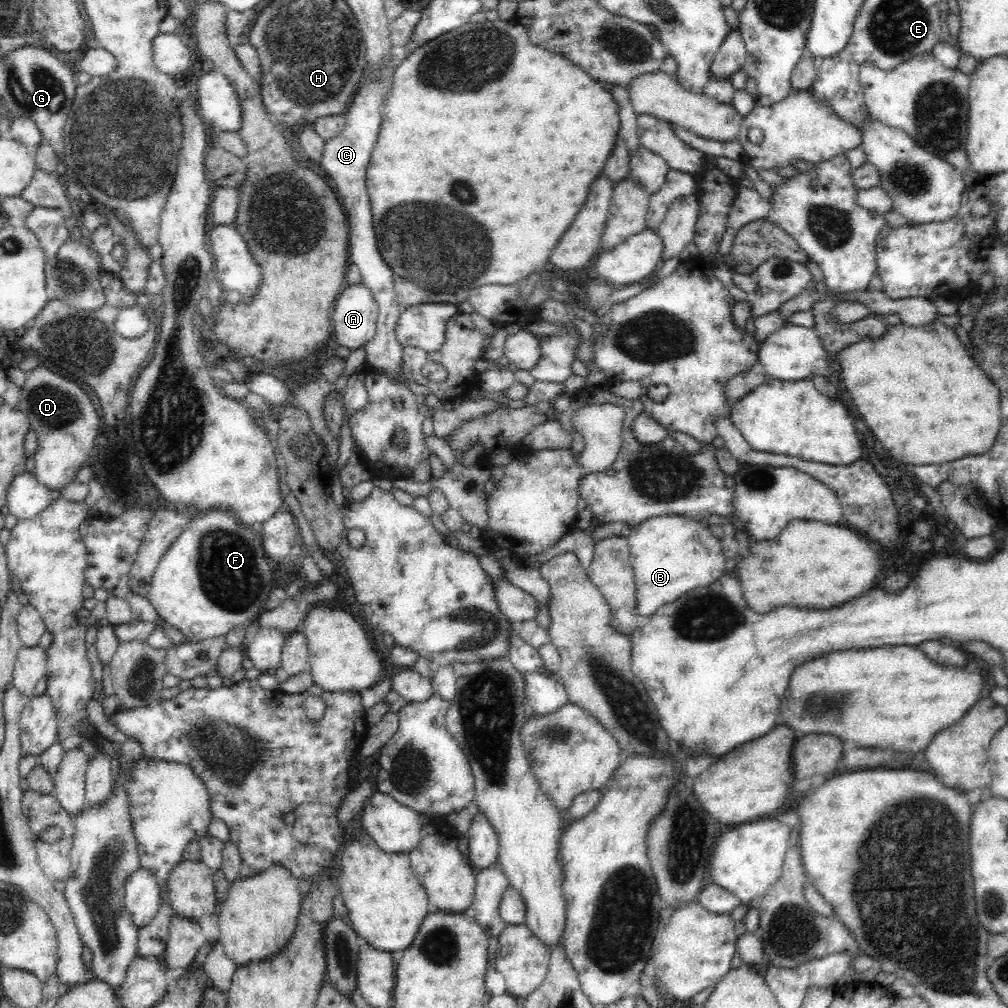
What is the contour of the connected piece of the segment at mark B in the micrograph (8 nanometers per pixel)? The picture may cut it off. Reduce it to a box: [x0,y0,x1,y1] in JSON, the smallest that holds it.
[627,515,726,620]

